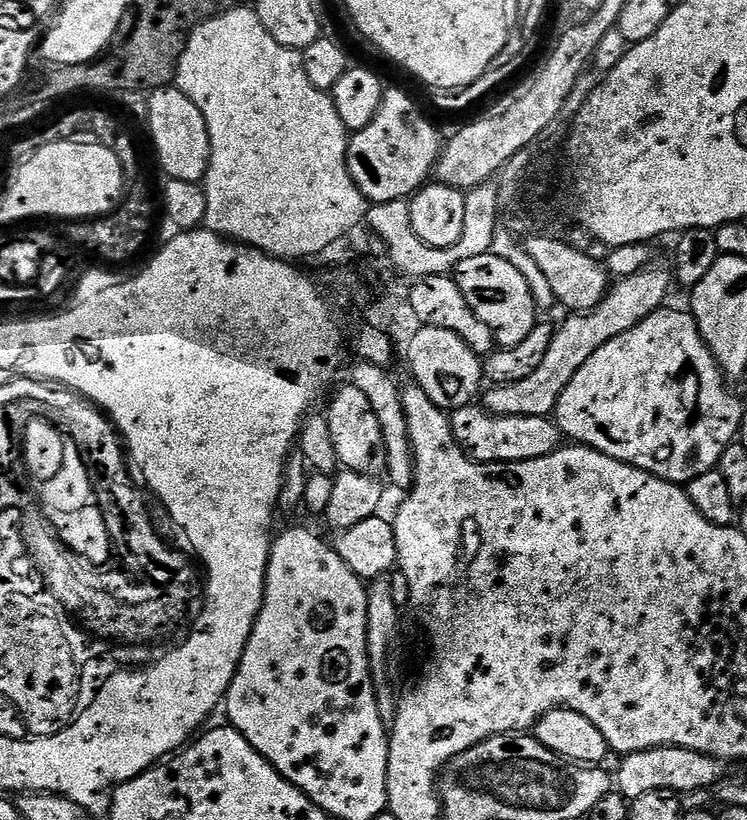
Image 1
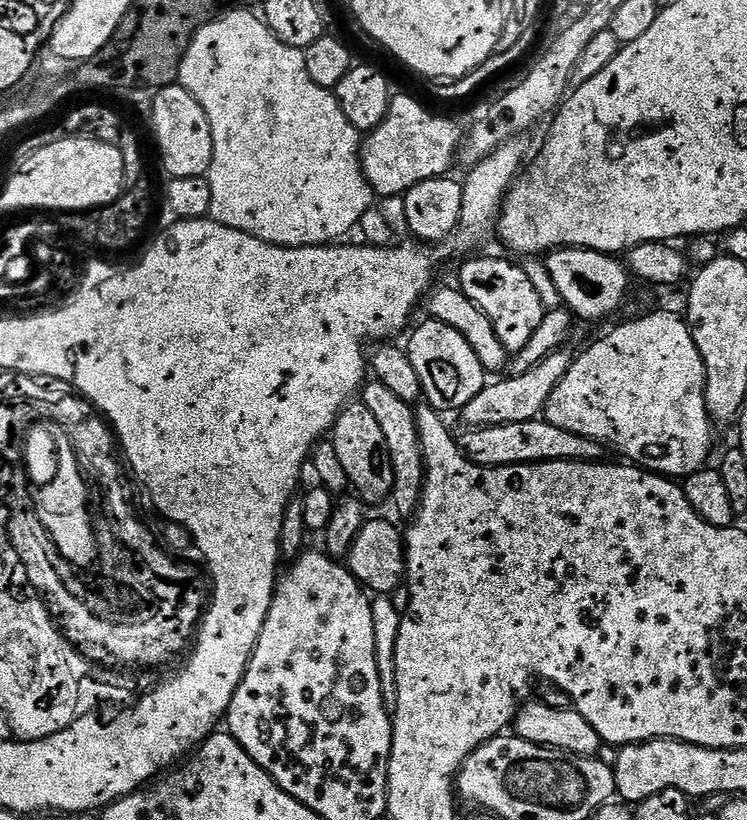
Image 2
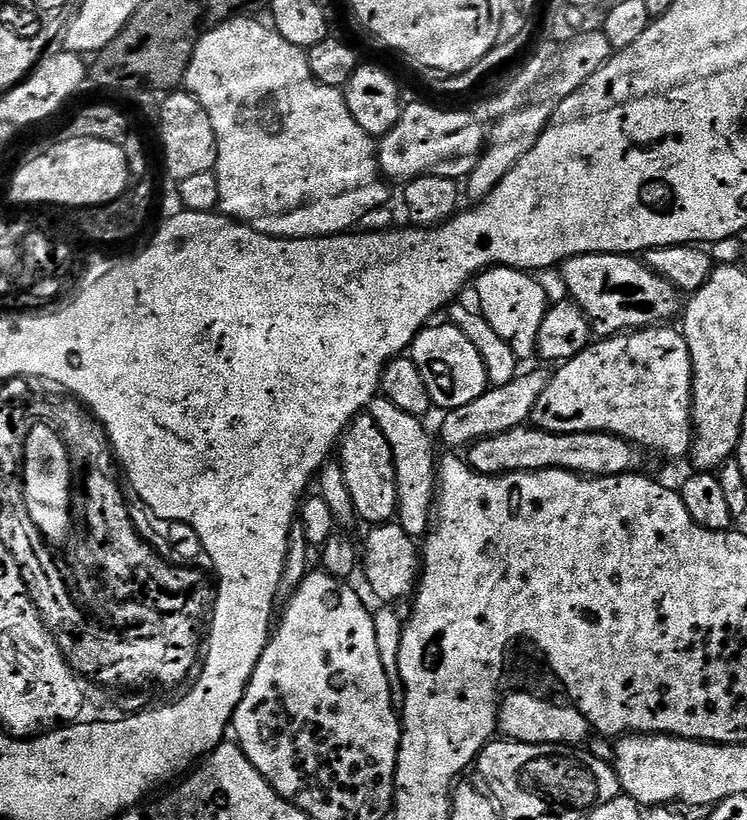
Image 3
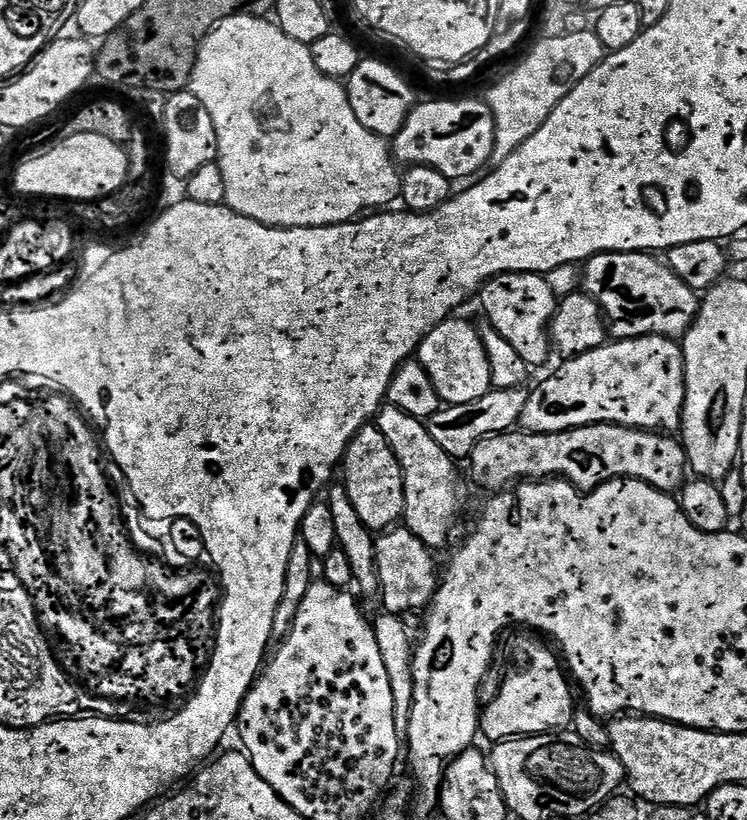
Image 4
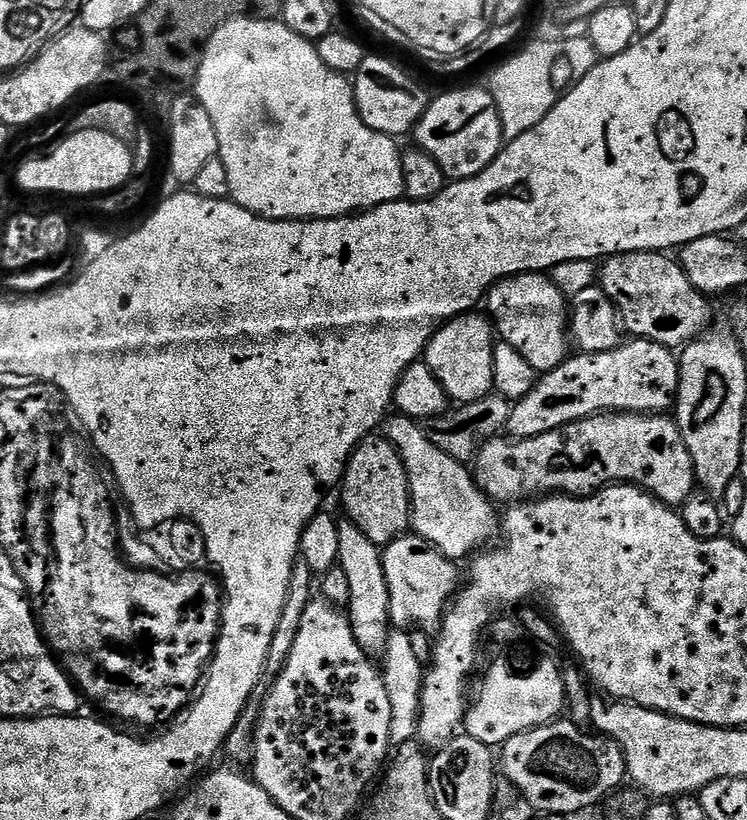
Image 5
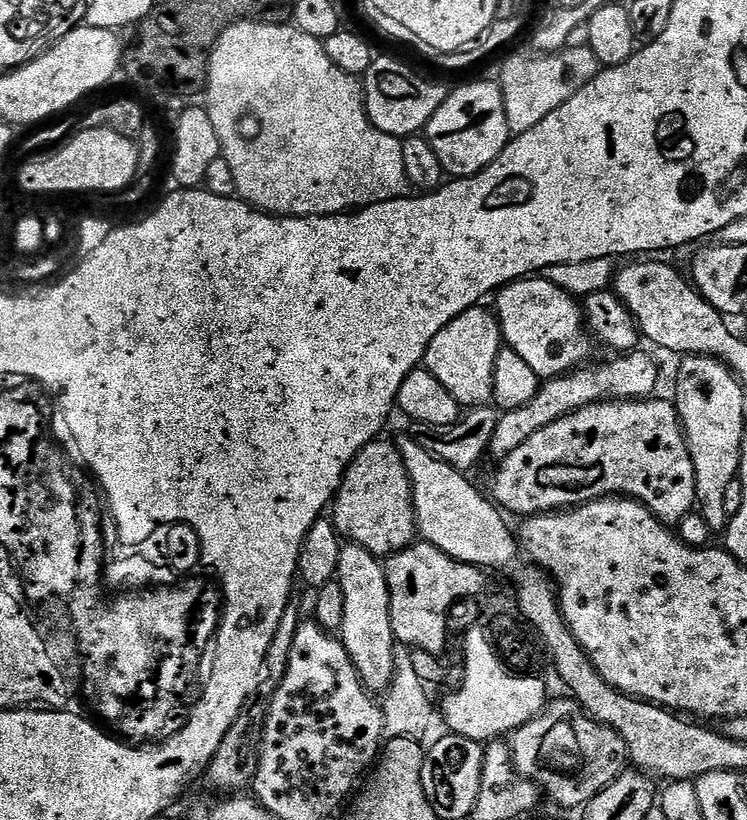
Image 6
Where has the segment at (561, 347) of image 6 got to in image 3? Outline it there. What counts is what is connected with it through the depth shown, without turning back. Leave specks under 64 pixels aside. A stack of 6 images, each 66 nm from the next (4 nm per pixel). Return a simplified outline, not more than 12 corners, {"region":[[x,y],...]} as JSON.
{"region":[[486,268],[480,315],[517,358],[536,351],[550,303],[535,275]]}

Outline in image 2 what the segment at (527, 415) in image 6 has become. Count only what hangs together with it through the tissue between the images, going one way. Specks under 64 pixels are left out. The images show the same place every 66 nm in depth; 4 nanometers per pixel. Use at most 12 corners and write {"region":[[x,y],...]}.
{"region":[[652,312],[577,355],[542,416],[647,471],[709,463],[687,319]]}

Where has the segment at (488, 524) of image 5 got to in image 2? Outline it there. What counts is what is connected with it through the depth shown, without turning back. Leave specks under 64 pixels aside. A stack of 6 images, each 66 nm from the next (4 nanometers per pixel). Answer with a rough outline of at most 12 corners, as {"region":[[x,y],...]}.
{"region":[[377,379],[362,403],[390,446],[390,504],[420,507],[424,452],[413,405]]}

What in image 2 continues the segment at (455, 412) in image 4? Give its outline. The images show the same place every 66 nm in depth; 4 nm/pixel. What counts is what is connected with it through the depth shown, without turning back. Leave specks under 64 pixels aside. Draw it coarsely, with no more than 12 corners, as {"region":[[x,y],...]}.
{"region":[[561,350],[489,383],[462,409],[467,427],[537,419],[568,373]]}

